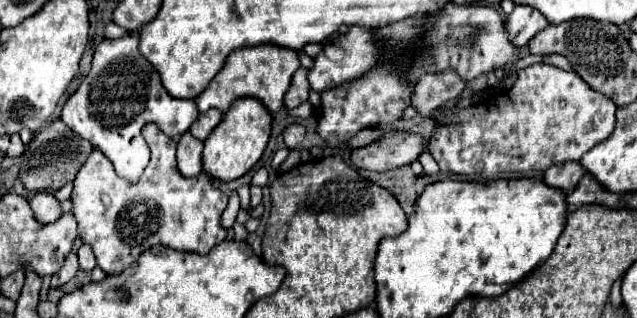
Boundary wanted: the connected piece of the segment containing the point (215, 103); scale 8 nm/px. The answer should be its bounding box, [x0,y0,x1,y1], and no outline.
[195,45,299,113]

